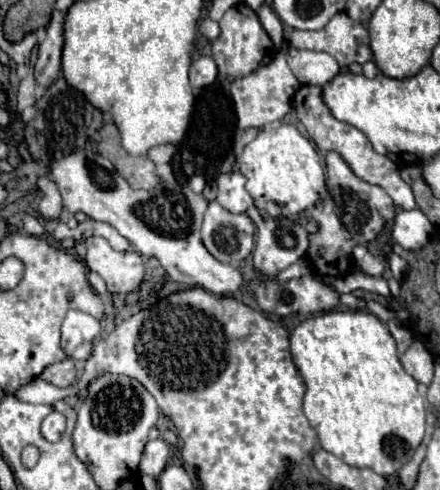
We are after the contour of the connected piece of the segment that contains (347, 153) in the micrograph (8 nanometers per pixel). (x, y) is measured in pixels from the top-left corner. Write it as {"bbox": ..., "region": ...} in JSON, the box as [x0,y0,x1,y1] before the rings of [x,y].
{"bbox":[295,85,415,209],"region":[[[303,85],[303,87],[295,93],[295,111],[297,111],[299,121],[305,125],[309,137],[317,143],[319,149],[341,153],[341,157],[351,165],[351,169],[353,169],[359,177],[363,177],[365,181],[371,181],[373,185],[383,187],[383,189],[389,193],[389,197],[395,201],[397,207],[401,207],[401,209],[415,209],[413,191],[411,191],[411,187],[399,177],[399,167],[397,167],[389,157],[375,153],[375,149],[371,147],[369,139],[367,139],[357,127],[351,127],[349,123],[343,123],[343,121],[339,121],[339,119],[335,119],[335,117],[331,115],[329,107],[327,107],[325,101],[323,101],[323,89],[321,89],[321,87]]]}

